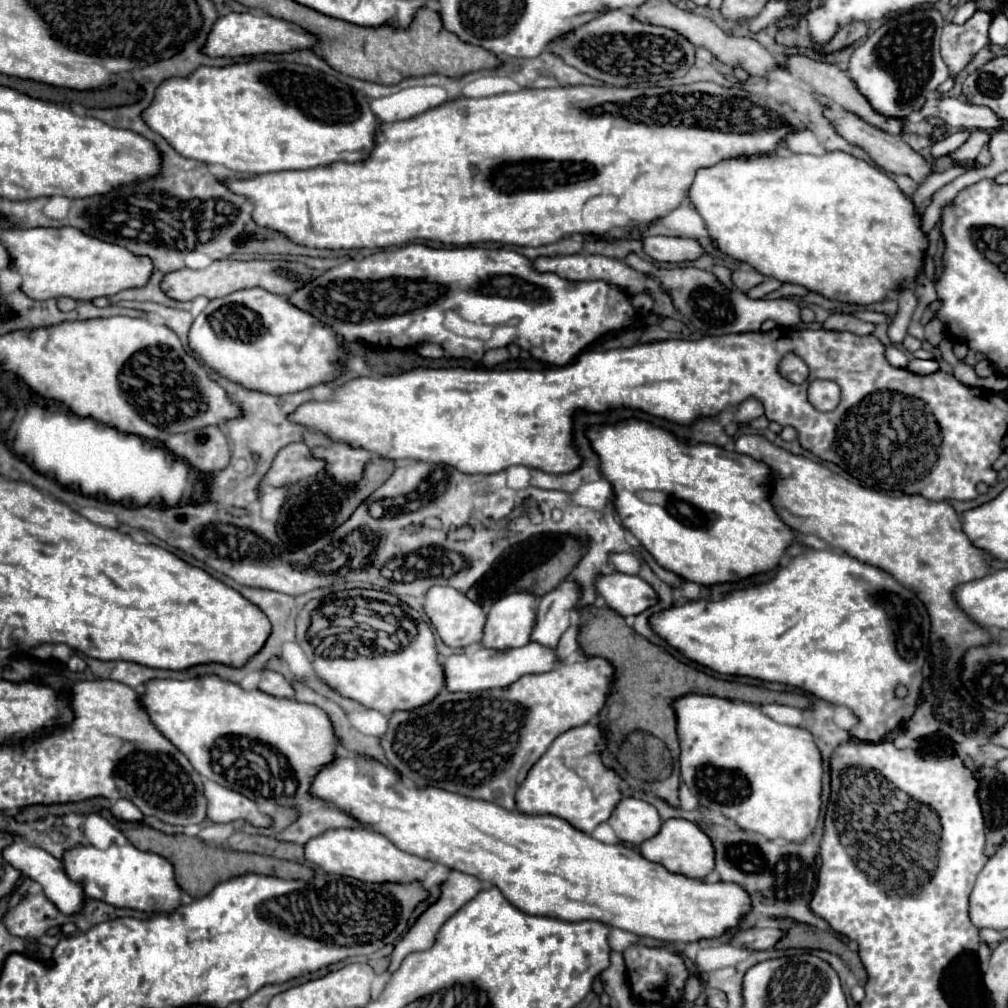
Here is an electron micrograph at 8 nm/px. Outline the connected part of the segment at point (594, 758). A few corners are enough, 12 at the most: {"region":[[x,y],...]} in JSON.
{"region":[[597,723],[565,731],[515,797],[583,833],[623,799]]}

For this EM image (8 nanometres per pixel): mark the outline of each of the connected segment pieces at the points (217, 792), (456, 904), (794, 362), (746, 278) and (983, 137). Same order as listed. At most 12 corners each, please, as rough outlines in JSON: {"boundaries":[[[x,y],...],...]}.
{"boundaries":[[[205,781],[207,817],[213,823],[241,819],[273,825],[255,801]],[[449,869],[439,899],[389,955],[395,973],[409,953],[431,949],[453,913],[481,891],[481,879]],[[799,357],[781,361],[783,377],[803,383],[809,369]],[[737,269],[731,281],[739,291],[761,283],[763,275],[755,269]],[[977,129],[949,157],[973,161],[981,147],[989,143],[991,133]]]}

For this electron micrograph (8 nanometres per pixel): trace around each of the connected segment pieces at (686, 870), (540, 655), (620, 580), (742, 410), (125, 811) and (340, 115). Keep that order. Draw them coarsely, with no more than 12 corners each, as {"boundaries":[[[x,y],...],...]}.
{"boundaries":[[[667,819],[641,855],[693,879],[715,869],[711,839]],[[475,647],[445,659],[449,691],[509,687],[549,673],[555,649]],[[609,573],[597,591],[619,615],[639,615],[657,603],[637,575]],[[747,399],[735,411],[737,425],[763,415],[763,407],[757,399]],[[119,799],[111,813],[123,821],[141,821],[143,813],[129,801]],[[287,61],[167,79],[143,119],[253,175],[365,161],[359,91]]]}

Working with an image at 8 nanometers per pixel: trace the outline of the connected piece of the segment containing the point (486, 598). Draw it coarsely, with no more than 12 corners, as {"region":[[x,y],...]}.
{"region":[[569,533],[507,547],[473,585],[479,605],[545,595],[587,553]]}

